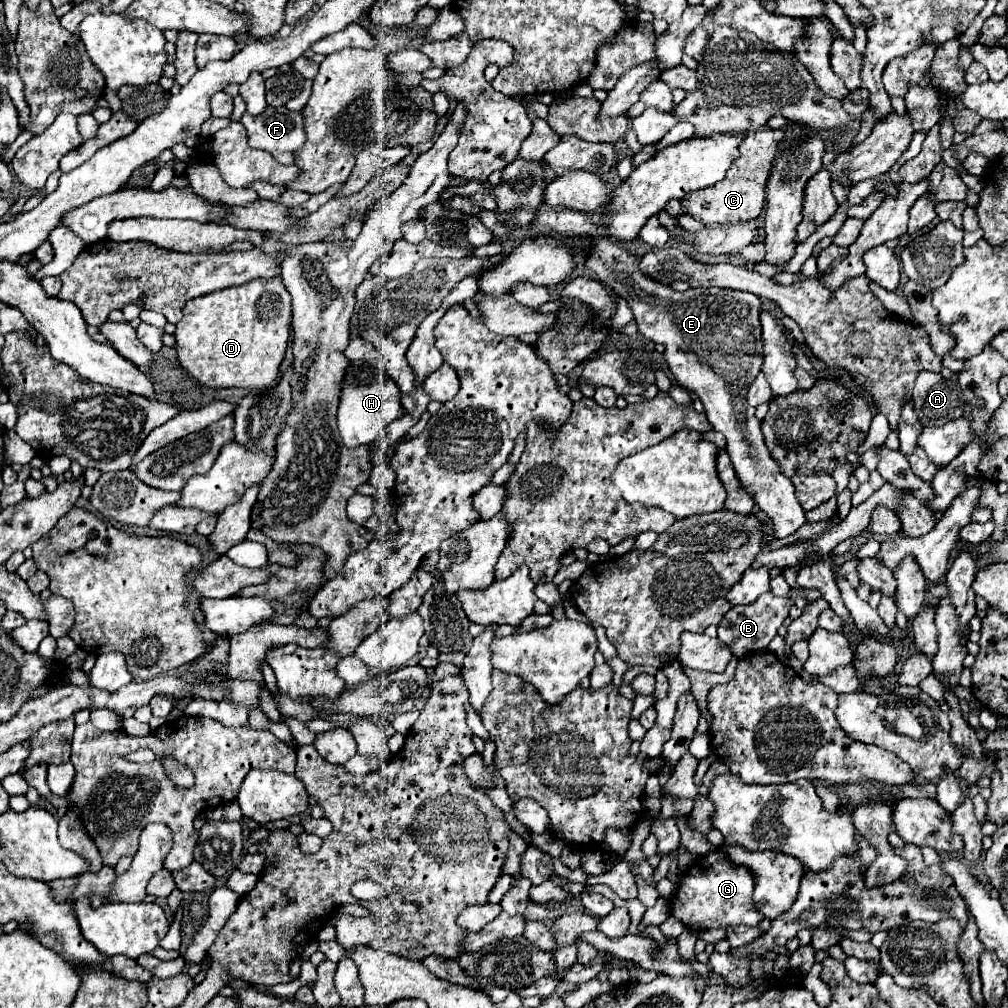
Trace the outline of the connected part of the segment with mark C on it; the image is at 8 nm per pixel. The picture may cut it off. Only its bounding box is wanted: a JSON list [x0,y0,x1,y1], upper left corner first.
[681,131,783,223]

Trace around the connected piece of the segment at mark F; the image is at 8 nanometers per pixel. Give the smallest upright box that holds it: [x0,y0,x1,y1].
[239,107,305,153]

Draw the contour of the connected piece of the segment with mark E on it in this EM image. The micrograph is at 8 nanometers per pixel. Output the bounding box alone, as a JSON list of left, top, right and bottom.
[533,205,807,539]

